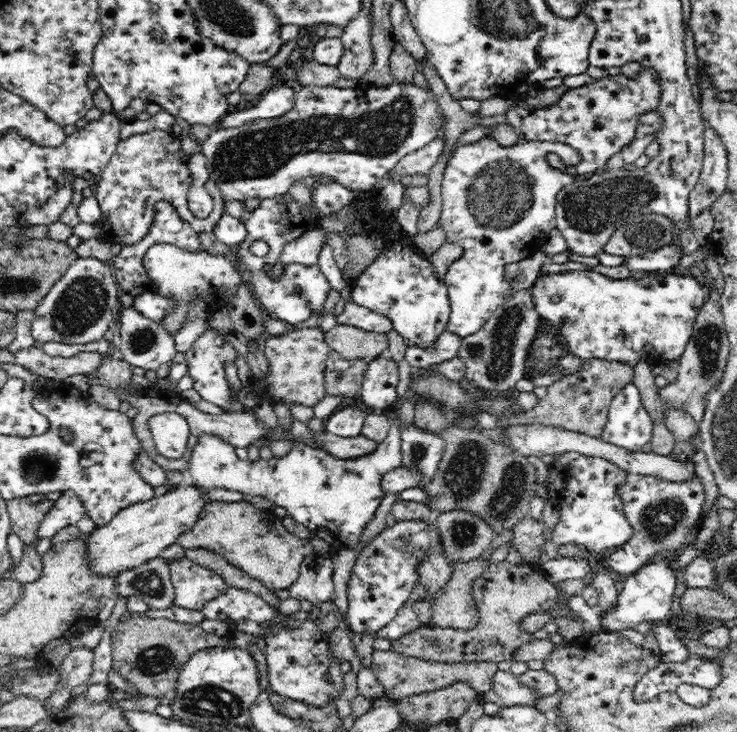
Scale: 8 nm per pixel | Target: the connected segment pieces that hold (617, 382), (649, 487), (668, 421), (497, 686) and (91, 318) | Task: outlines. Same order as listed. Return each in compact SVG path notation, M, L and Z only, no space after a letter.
M590 359L582 362L580 371L576 375L566 376L548 386L546 395L533 409L515 417L510 416L499 420L496 428L505 429L512 425L540 423L593 435L596 438L602 436L612 399L626 384L632 385L634 369L630 364L622 362Z
M628 473L626 480L617 488L617 493L633 532L630 540L617 547L608 560L608 569L618 578L634 575L660 556L681 553L694 540L704 518L704 485L696 473L678 482Z
M670 409L666 412L664 423L674 435L674 448L669 456L691 462L692 456L696 453L691 438L699 432L699 423L682 409Z
M500 669L493 676L492 688L500 697L501 705L506 707L516 705L530 707L534 700L544 697L537 694L533 688L528 688L525 684L522 684L511 671Z
M78 257L72 263L66 274L49 290L41 303L33 312L31 334L34 340L40 342L64 342L66 344L86 344L103 338L108 329L113 328L116 316L120 315L125 298L118 298L118 287L114 283L112 267L108 262L92 257Z

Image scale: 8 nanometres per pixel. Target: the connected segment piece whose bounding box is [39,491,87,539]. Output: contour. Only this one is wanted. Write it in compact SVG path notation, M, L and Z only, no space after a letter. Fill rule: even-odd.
M62 491L41 522L39 537L52 539L61 528L76 525L84 514L87 512L80 497L74 491Z

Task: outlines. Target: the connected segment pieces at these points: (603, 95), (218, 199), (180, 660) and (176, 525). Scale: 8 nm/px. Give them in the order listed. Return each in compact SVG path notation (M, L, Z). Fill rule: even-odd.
M641 67L638 75L632 78L622 74L608 75L589 85L570 89L554 106L523 112L520 133L528 141L563 143L576 149L582 160L574 168L566 167L554 152L550 152L546 160L560 172L589 176L605 170L610 158L635 139L640 116L654 112L660 96L658 75L650 67Z
M154 130L147 134L136 134L117 144L114 155L108 165L100 174L100 180L93 185L94 195L101 208L101 233L105 237L103 242L132 246L138 244L140 239L147 236L153 227L156 204L160 202L170 203L178 216L186 221L191 229L201 234L213 232L216 221L225 212L225 202L222 191L214 182L204 185L213 198L213 210L209 218L199 219L190 211L187 196L194 178L190 175L188 159L184 158L180 150L180 138L176 140L168 132Z
M132 616L128 621L120 621L111 636L111 670L117 672L141 694L152 696L154 700L172 696L182 666L196 652L213 647L236 648L232 637L228 639L204 632L199 625L146 616Z
M186 482L182 485L170 487L163 495L156 495L146 502L131 504L122 508L108 524L97 527L94 532L90 532L88 535L86 563L90 565L90 570L98 576L114 576L141 564L146 564L148 560L158 557L162 550L177 542L178 536L182 536L183 532L194 526L195 521L198 520L198 514L207 504L203 497L206 491L202 487L191 486Z

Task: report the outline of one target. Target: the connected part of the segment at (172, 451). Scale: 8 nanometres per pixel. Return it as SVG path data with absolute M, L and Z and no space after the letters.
M174 412L154 414L147 426L158 453L169 459L182 458L190 442L189 424L183 416Z

